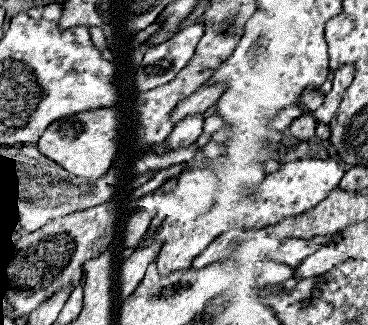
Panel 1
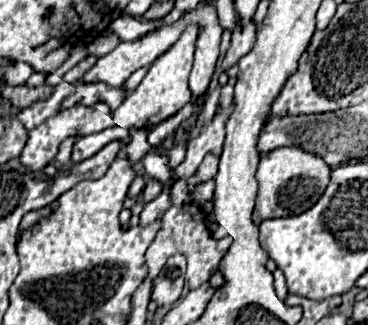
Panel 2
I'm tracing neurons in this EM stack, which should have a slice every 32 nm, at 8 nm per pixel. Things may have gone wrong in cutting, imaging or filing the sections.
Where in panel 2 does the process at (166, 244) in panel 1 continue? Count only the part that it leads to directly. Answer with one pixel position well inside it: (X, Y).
(165, 91)

